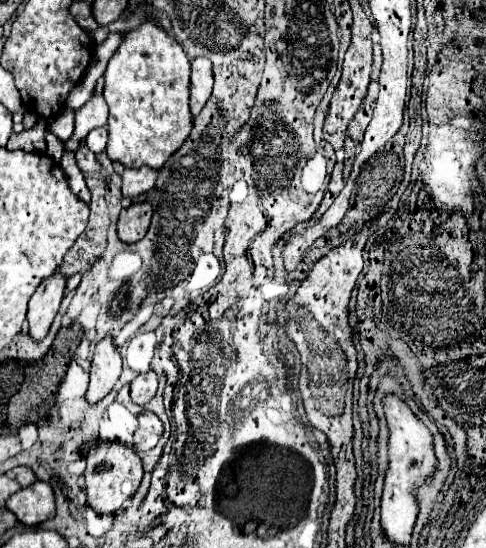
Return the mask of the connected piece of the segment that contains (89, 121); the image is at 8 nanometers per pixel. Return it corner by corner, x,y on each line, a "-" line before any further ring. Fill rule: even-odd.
92,95
78,111
76,111
76,127
72,137
66,141
68,151
76,151
78,141
82,141
92,129
104,127
108,121
108,105
102,95

